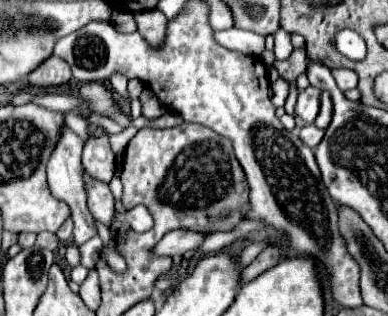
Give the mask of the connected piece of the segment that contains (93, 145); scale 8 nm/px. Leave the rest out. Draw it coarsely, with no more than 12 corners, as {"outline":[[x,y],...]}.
{"outline":[[107,137],[83,147],[85,171],[97,181],[113,179],[115,155]]}

